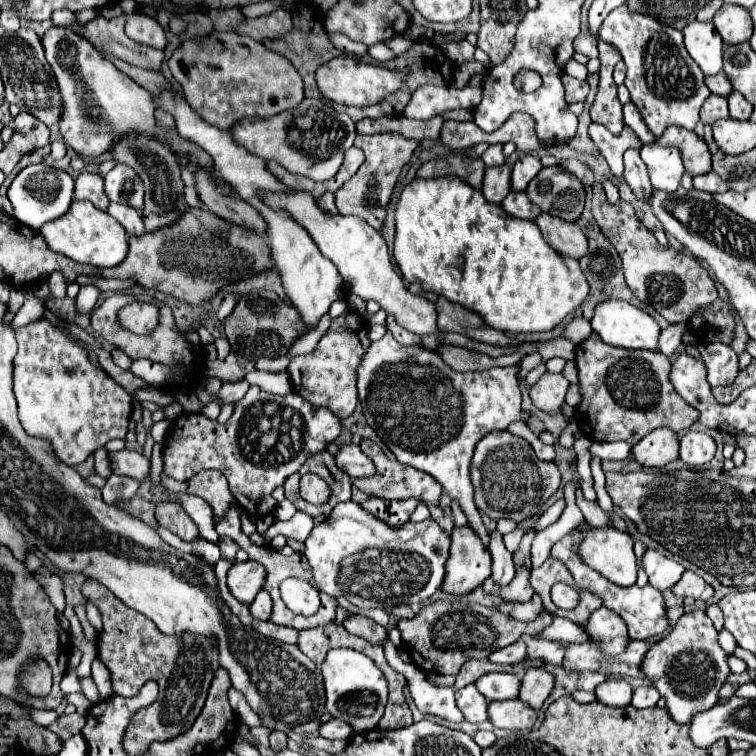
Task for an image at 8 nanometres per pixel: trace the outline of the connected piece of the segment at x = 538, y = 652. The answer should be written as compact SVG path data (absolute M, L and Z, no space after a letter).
M523 634L521 640L527 646L527 658L541 658L545 664L553 664L553 666L561 666L563 662L563 654L565 648L553 640L539 640L535 636L527 636Z

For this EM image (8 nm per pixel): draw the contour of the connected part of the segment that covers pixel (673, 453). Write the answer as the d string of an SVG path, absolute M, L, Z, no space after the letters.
M657 428L633 446L633 456L643 466L665 466L679 458L679 438L669 428Z

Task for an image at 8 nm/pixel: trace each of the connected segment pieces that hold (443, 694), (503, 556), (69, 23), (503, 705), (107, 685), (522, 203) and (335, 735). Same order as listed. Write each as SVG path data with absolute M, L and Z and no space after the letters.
M387 640L383 644L383 650L385 650L385 658L387 658L389 666L407 678L411 698L417 704L419 712L433 714L433 716L439 716L439 718L445 718L451 722L463 722L463 714L459 712L459 708L455 704L453 688L437 686L437 684L429 682L427 678L423 678L423 670L419 670L413 662L405 664L399 658L399 652L391 640Z
M497 530L491 532L489 552L493 556L493 574L491 574L493 582L497 582L499 586L507 586L515 576L515 566L513 566L513 556L503 546L501 534Z
M55 10L53 16L51 16L51 20L53 20L55 26L65 26L65 28L73 28L73 30L85 26L83 22L77 20L75 12L71 12L71 10Z
M519 698L493 702L493 704L489 704L487 714L489 714L489 722L495 728L507 728L507 730L531 728L537 720L537 712L529 706L525 706Z
M95 658L93 660L93 680L97 684L97 690L99 690L99 700L105 700L109 696L113 696L113 688L111 688L111 674L107 670L107 666Z
M509 192L507 198L501 202L503 210L515 218L527 218L527 220L535 220L537 214L541 214L539 206L533 206L533 202L527 198L525 192Z
M331 718L325 724L321 724L319 728L319 736L327 738L327 740L349 740L353 734L351 726L339 718Z

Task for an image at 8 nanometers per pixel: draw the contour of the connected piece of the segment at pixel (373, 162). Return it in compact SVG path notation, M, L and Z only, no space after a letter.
M395 132L373 134L373 136L357 134L355 146L365 152L365 162L359 168L359 172L353 178L349 178L343 184L343 188L339 188L335 192L335 206L337 206L339 214L361 216L375 230L381 230L381 226L385 222L385 206L393 194L393 188L395 188L401 168L409 162L409 138L395 134Z

